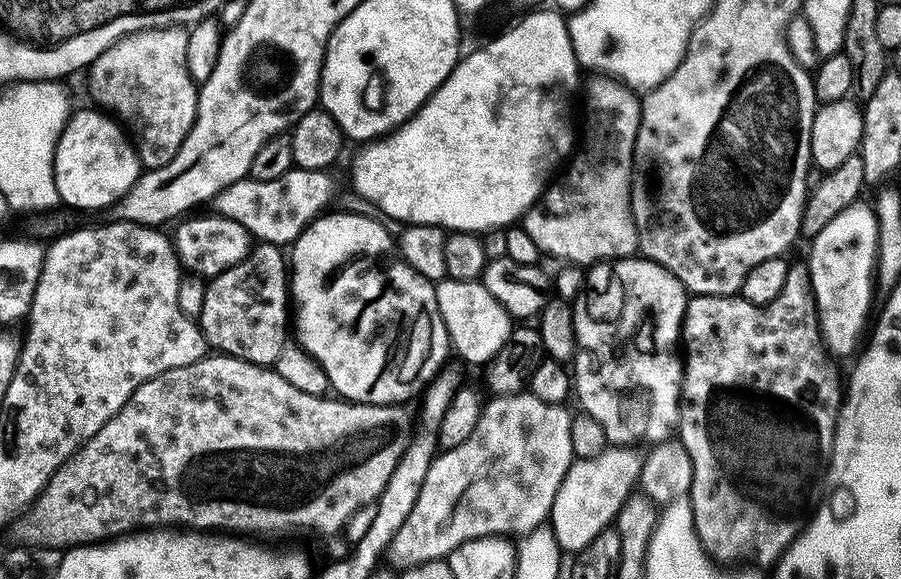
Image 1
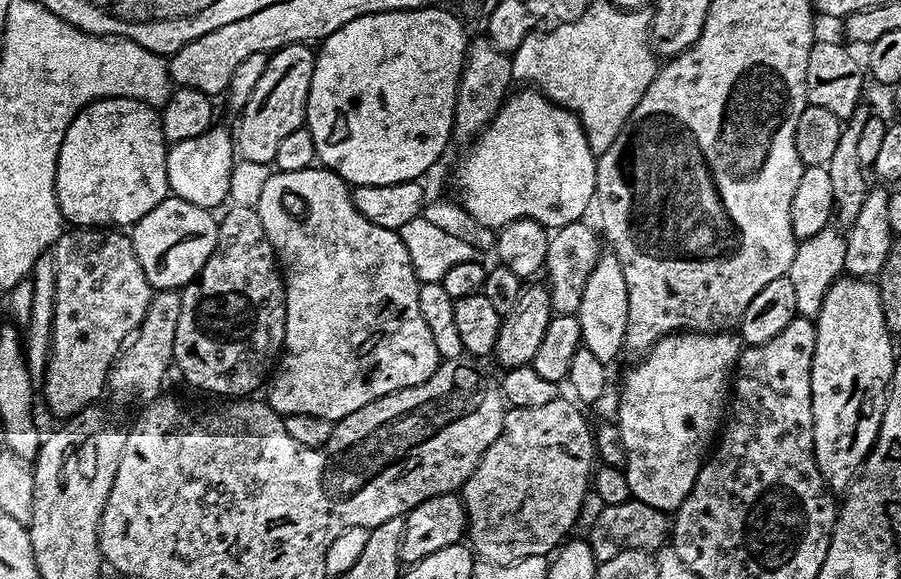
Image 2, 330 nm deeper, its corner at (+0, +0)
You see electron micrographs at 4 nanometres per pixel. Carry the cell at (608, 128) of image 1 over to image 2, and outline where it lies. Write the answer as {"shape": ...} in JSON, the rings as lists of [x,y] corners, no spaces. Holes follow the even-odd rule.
{"shape":[[[601,251],[596,258],[594,270],[586,278],[586,286],[582,290],[582,302],[580,309],[576,311],[577,318],[580,320],[580,338],[582,346],[594,354],[605,366],[611,365],[611,360],[620,352],[620,347],[625,347],[628,334],[628,291],[626,290],[626,278],[622,274],[622,266],[618,258],[610,251]]]}

